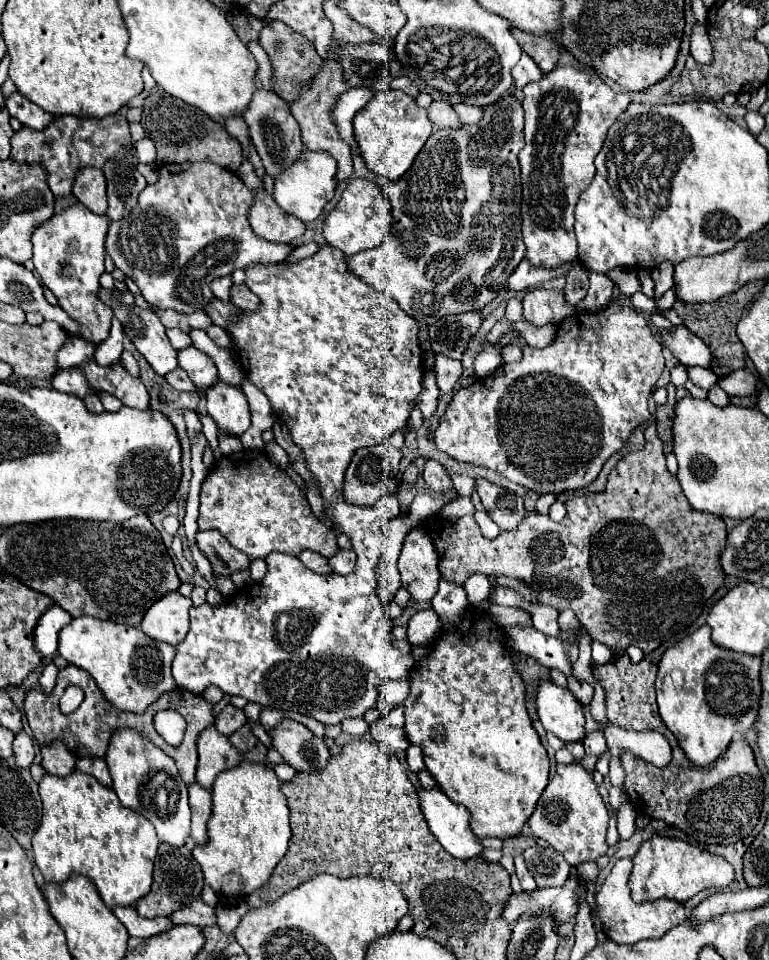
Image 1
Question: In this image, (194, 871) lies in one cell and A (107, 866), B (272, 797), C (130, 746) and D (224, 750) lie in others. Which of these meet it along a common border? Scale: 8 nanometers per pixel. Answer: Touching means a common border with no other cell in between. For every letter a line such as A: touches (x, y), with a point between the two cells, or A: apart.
A: touches (152, 876)
B: touches (198, 863)
C: touches (173, 845)
D: apart

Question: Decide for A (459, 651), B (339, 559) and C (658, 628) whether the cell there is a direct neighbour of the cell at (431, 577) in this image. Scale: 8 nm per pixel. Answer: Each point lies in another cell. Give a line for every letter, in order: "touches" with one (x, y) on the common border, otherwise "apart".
A: apart
B: apart
C: touches (435, 549)

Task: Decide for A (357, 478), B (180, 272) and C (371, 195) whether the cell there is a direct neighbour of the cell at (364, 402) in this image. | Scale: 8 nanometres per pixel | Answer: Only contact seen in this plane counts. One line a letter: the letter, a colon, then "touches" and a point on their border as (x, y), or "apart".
A: touches (344, 476)
B: touches (263, 263)
C: touches (337, 249)

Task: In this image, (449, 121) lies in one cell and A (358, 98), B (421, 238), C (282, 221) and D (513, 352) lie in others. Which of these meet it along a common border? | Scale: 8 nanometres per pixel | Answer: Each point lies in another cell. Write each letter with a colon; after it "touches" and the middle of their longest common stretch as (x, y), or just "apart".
A: apart
B: touches (448, 129)
C: apart
D: apart

